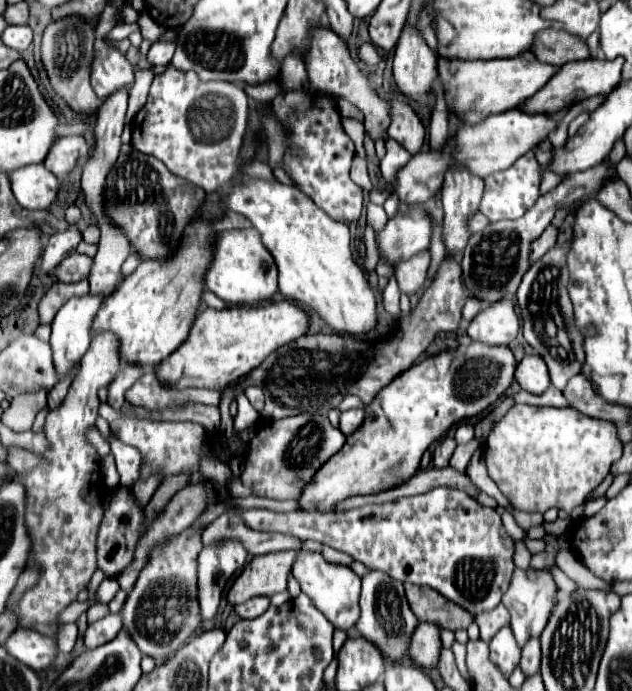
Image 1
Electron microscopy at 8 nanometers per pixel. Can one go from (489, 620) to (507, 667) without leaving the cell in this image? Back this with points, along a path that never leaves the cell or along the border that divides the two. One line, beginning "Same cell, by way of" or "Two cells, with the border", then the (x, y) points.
Two cells, with the border (489, 643), (492, 640), (492, 637), (494, 637), (494, 635), (503, 626), (509, 625)

